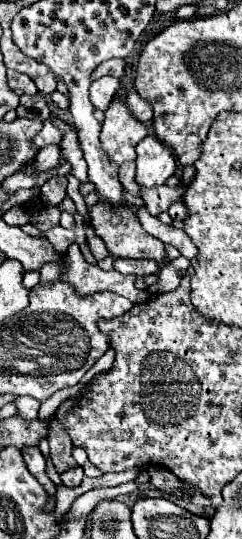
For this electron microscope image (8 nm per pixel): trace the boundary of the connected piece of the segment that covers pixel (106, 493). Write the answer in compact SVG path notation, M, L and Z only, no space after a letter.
M127 483L127 485L117 485L117 487L99 487L91 489L85 495L81 495L73 505L71 505L71 515L89 515L101 501L105 499L117 499L123 493L133 493L135 489L155 489L151 483Z

